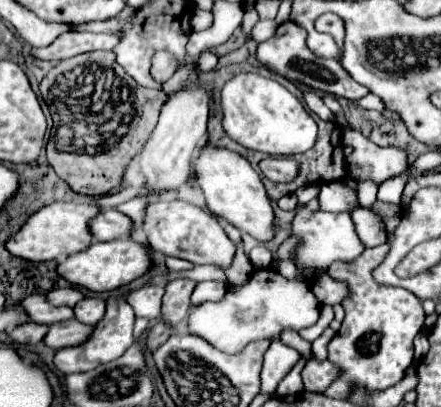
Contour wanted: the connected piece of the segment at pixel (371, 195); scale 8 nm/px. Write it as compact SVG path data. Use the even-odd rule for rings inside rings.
M358 181L357 186L357 198L361 207L370 208L377 199L377 186L371 181Z

